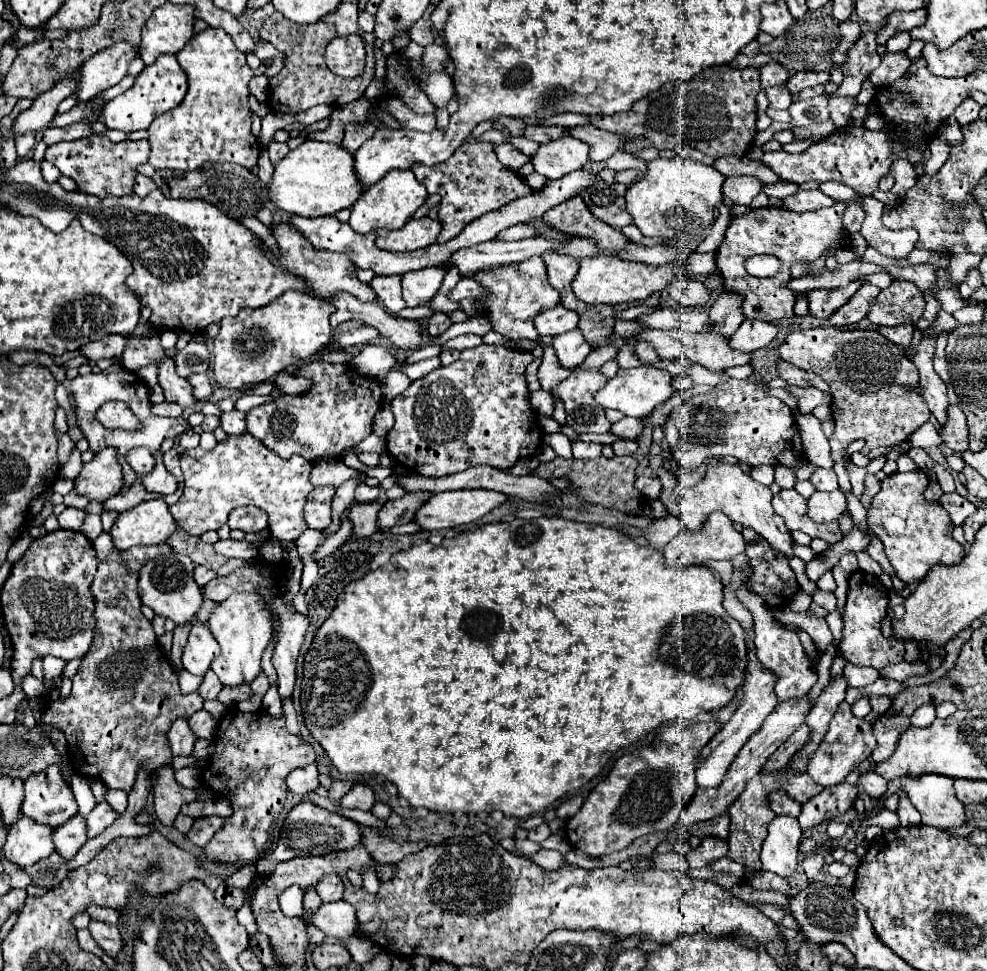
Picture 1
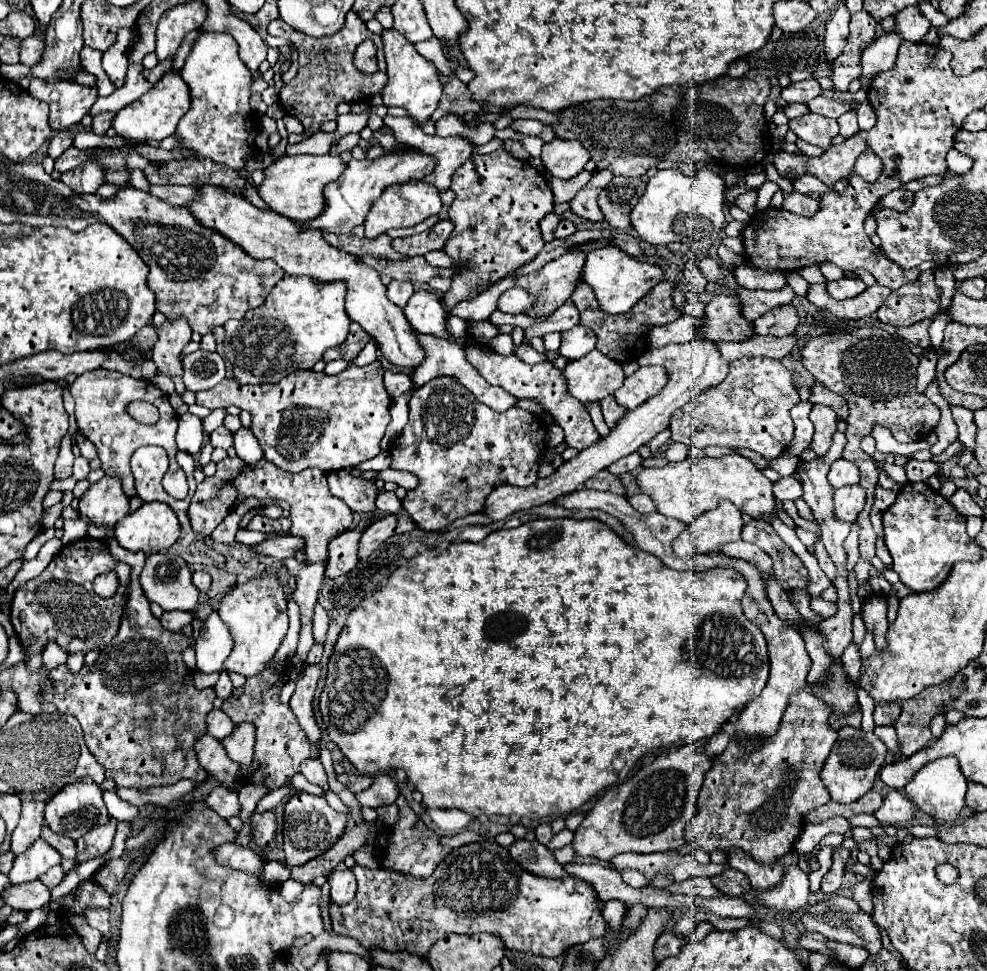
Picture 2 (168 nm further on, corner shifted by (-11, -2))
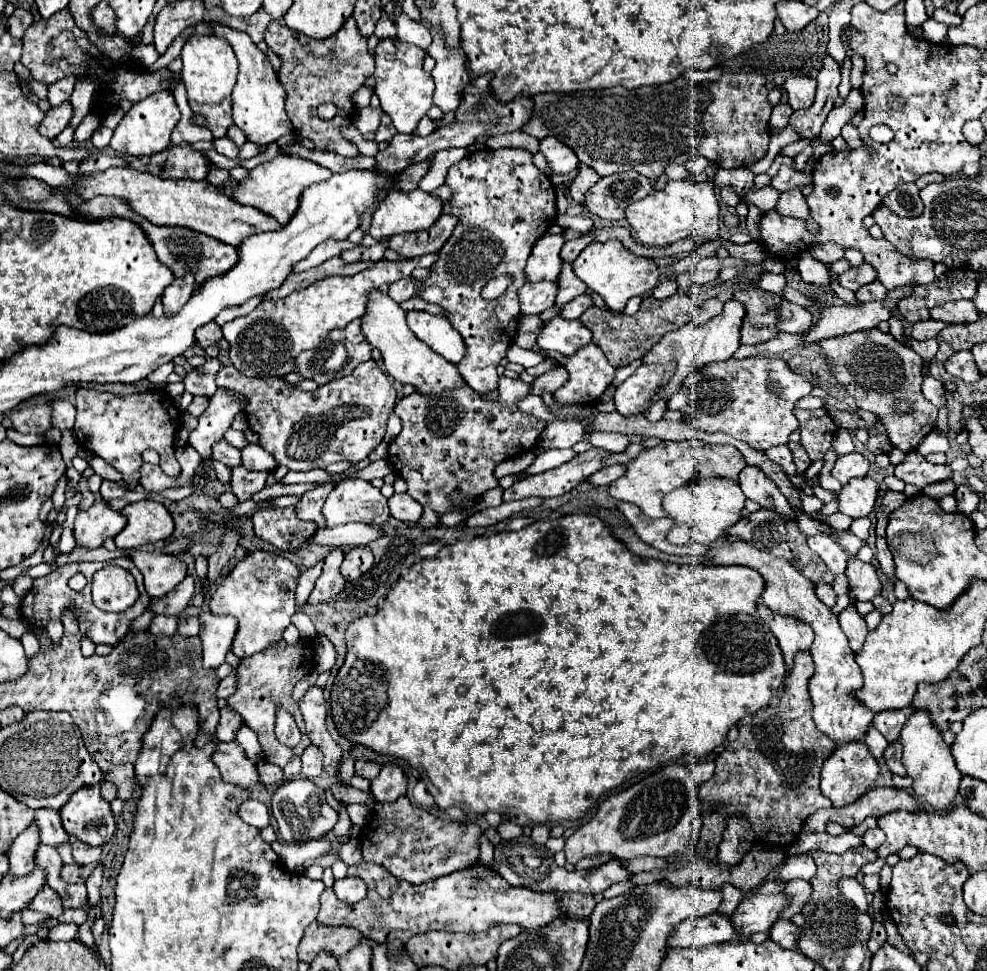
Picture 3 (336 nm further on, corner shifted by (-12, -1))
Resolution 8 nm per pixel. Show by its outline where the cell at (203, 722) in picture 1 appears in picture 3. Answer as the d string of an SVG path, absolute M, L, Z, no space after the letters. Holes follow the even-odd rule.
M224 706L220 710L220 724L216 728L216 736L218 736L220 742L232 742L242 726L244 726L242 716L234 708Z

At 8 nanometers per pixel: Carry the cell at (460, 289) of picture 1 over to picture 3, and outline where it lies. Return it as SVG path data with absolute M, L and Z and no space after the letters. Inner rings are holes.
M540 280L540 282L526 282L520 288L520 308L522 314L540 314L550 308L556 300L558 280Z

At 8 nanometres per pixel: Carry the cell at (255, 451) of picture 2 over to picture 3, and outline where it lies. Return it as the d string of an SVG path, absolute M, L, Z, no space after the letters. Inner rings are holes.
M248 444L242 450L242 464L248 470L264 470L264 472L274 472L278 468L276 460L272 458L270 452L266 452L262 446L258 444Z

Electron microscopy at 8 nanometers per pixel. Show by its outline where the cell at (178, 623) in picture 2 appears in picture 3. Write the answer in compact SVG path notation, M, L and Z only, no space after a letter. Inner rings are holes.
M154 616L148 632L154 636L172 636L178 626L178 616Z

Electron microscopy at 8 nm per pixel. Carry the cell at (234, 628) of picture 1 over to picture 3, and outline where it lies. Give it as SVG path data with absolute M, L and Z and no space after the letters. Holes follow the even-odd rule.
M248 552L226 578L220 580L216 590L212 592L208 606L212 614L232 614L238 620L238 632L234 636L232 652L238 658L252 656L268 648L268 644L280 642L286 626L290 624L292 614L296 612L296 586L298 586L300 570L288 558L274 552Z

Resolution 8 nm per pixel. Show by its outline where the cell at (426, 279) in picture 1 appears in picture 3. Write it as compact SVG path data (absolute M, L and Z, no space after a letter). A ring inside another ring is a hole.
M408 312L406 320L414 336L422 340L426 346L430 346L434 352L444 356L448 362L458 364L464 358L466 354L464 340L452 328L448 318L434 316L428 312Z

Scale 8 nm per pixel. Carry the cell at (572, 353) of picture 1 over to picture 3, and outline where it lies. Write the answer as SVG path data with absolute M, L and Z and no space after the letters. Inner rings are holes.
M562 316L552 318L544 324L538 334L538 346L548 352L574 354L578 348L586 346L592 340L592 334L580 320L566 320Z

